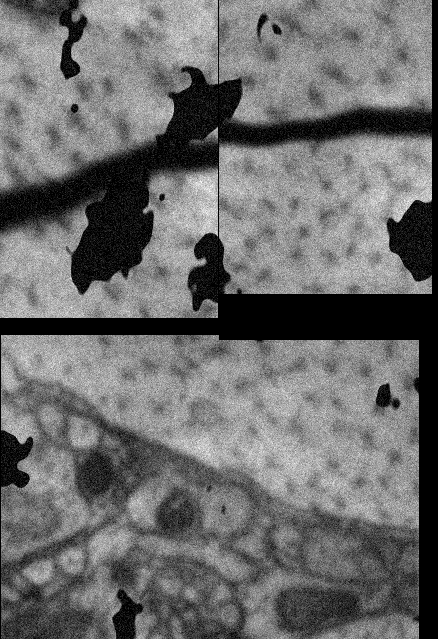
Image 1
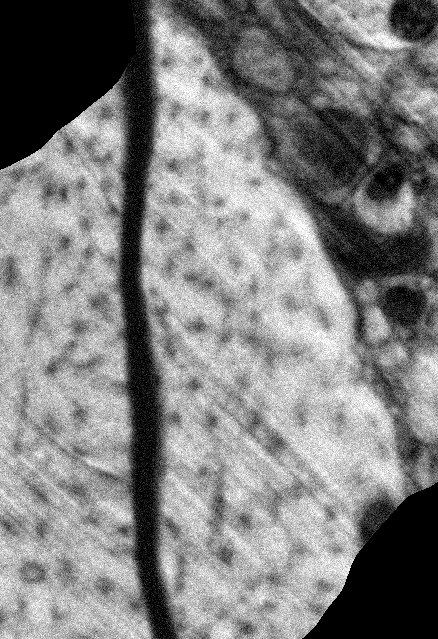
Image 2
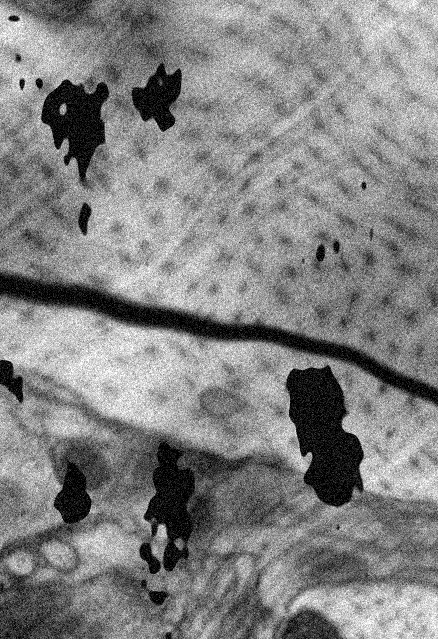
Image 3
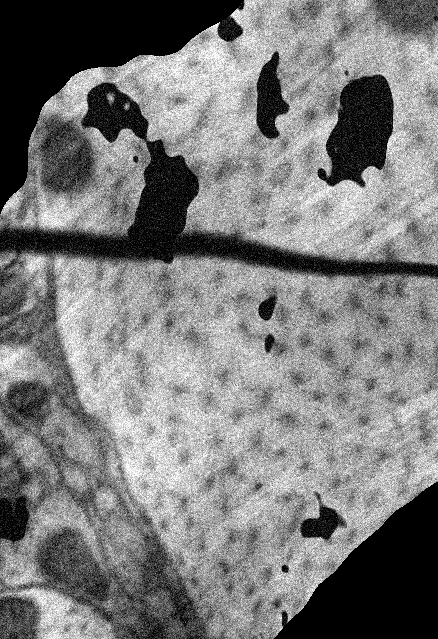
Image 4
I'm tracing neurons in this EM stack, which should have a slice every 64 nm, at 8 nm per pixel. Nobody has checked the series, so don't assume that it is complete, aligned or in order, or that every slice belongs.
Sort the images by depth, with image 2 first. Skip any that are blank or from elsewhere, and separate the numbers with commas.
2, 3, 1, 4

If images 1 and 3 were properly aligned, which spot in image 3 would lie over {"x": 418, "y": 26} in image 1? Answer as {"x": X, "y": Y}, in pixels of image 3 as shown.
{"x": 376, "y": 32}

